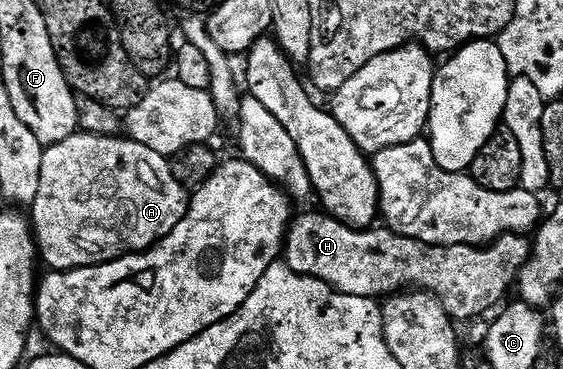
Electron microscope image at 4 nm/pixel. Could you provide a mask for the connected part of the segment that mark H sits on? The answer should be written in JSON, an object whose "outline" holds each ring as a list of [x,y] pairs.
{"outline":[[[316,213],[301,214],[298,218],[296,215],[290,221],[283,245],[284,265],[290,266],[296,274],[305,278],[323,280],[331,289],[347,296],[379,300],[406,288],[416,288],[435,296],[435,300],[443,304],[450,318],[458,323],[465,322],[468,318],[477,318],[480,314],[487,313],[492,306],[500,307],[506,301],[505,293],[514,289],[517,277],[521,275],[531,253],[530,239],[523,234],[501,234],[488,246],[432,246],[388,228],[352,230],[330,214]]]}

